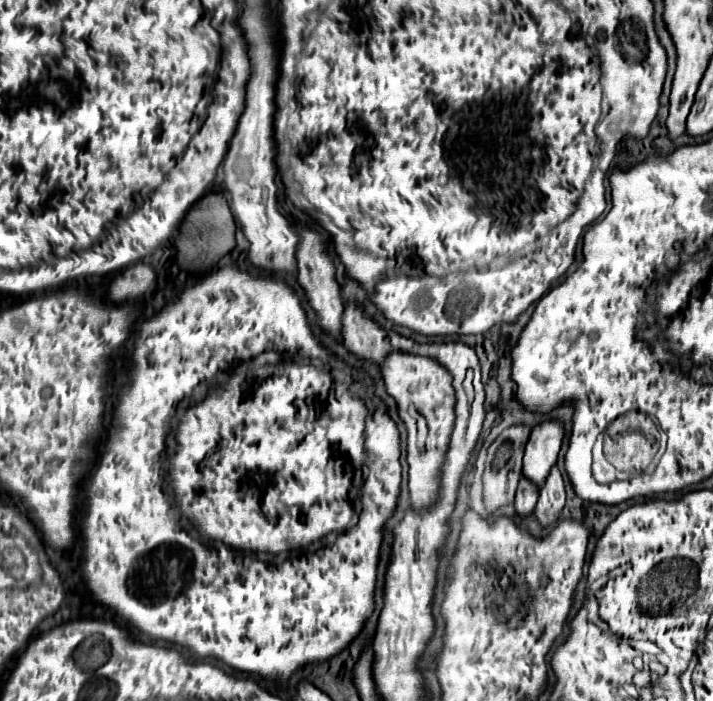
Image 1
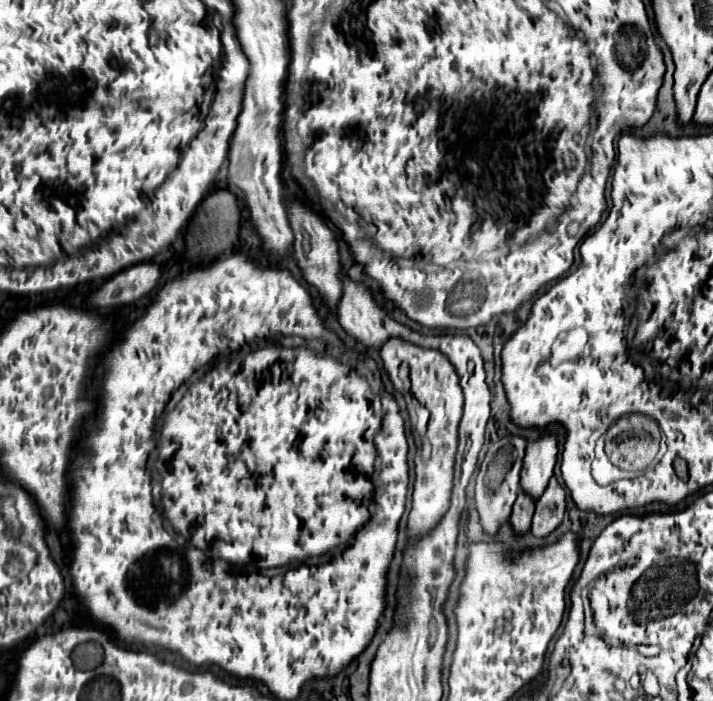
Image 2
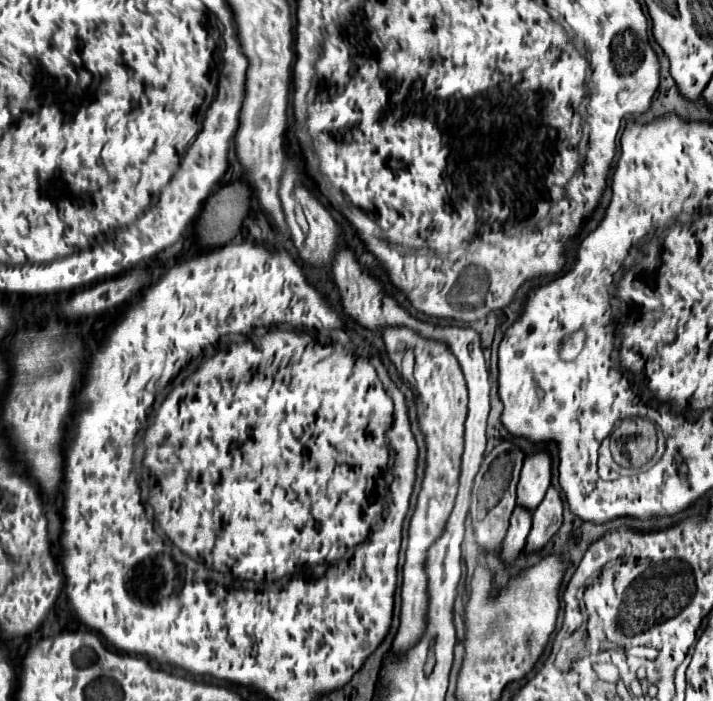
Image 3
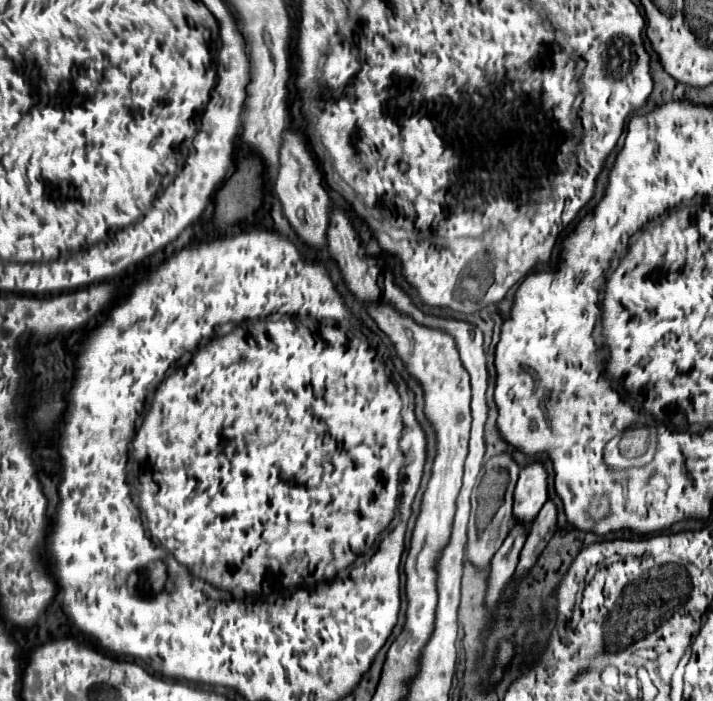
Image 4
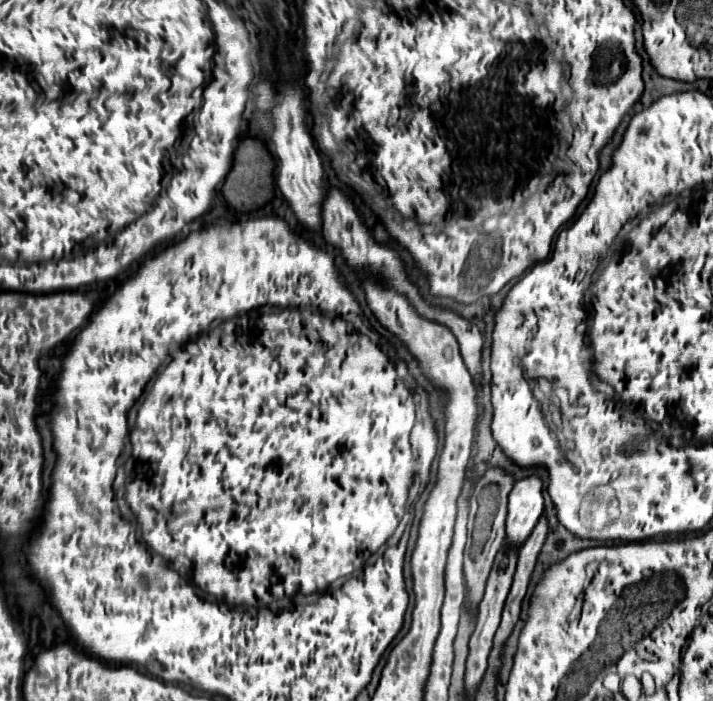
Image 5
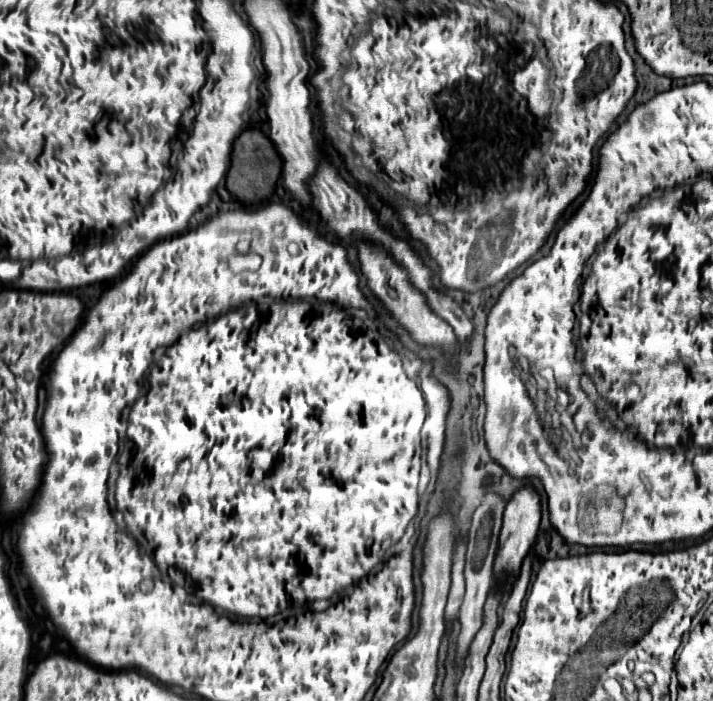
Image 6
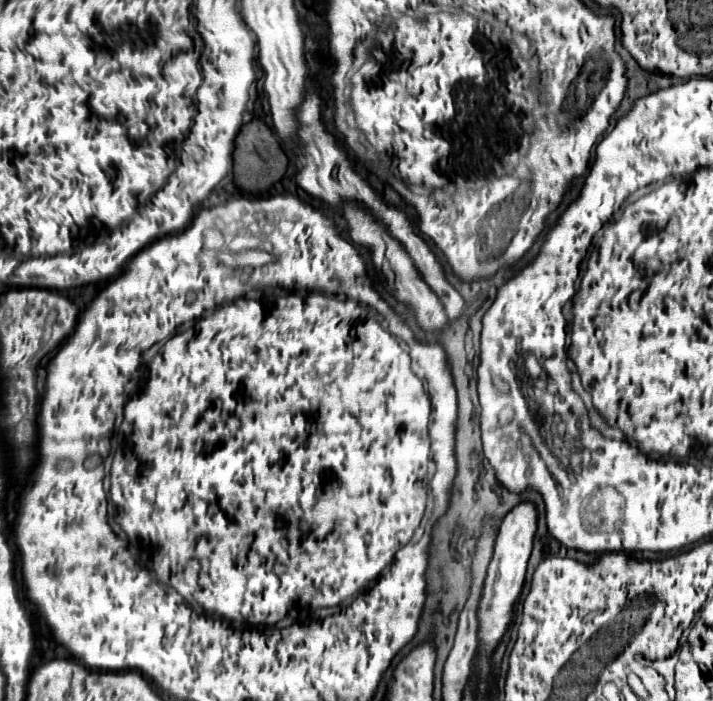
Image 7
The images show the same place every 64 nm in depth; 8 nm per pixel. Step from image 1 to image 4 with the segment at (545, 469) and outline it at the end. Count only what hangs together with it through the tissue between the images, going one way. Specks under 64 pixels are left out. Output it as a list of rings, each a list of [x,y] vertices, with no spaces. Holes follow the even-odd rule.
[[[530,464],[522,468],[514,490],[514,506],[512,506],[514,522],[522,522],[522,526],[534,522],[540,506],[548,500],[546,478],[548,476],[542,464]]]

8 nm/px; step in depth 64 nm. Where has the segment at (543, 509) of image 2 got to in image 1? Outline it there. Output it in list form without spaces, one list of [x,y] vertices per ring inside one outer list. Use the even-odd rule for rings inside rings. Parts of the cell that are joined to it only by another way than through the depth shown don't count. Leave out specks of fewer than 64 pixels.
[[[554,466],[550,476],[546,478],[542,490],[540,490],[540,498],[538,498],[538,504],[536,504],[536,510],[534,510],[538,524],[540,526],[554,524],[560,518],[564,504],[566,504],[564,480],[562,480],[560,470]]]

